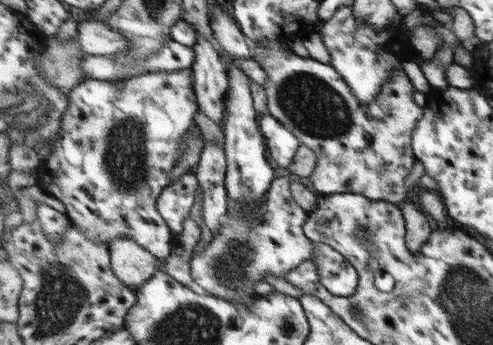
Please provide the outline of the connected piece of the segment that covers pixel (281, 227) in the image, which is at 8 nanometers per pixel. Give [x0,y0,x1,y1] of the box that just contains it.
[189,174,357,303]

